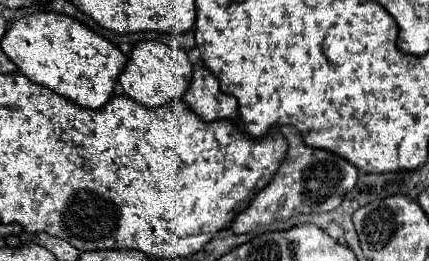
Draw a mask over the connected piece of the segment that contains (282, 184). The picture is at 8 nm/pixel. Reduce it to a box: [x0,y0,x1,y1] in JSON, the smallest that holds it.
[233,125,359,233]

